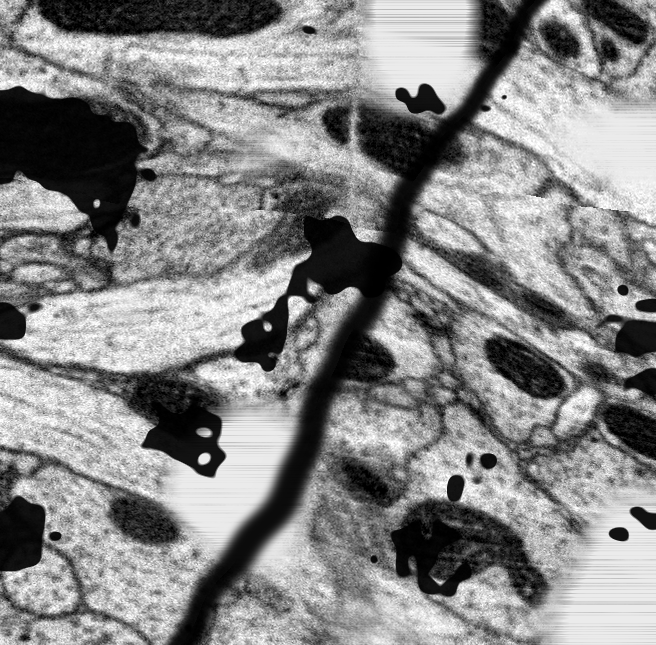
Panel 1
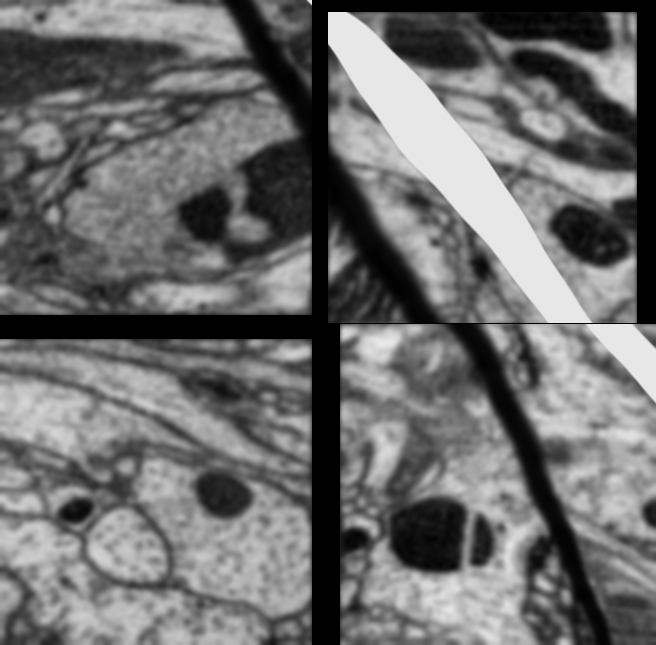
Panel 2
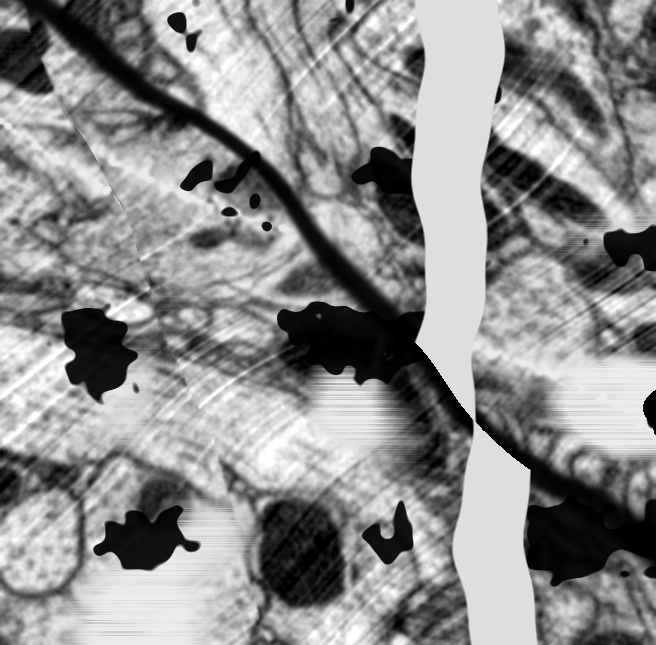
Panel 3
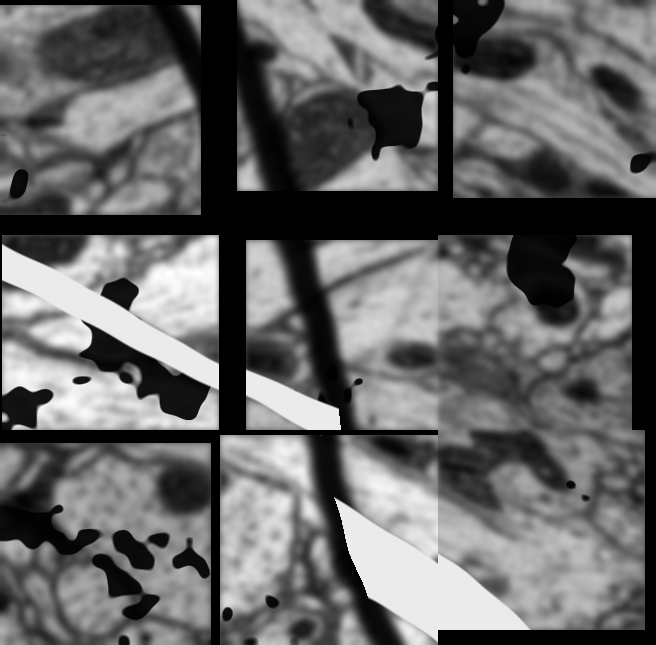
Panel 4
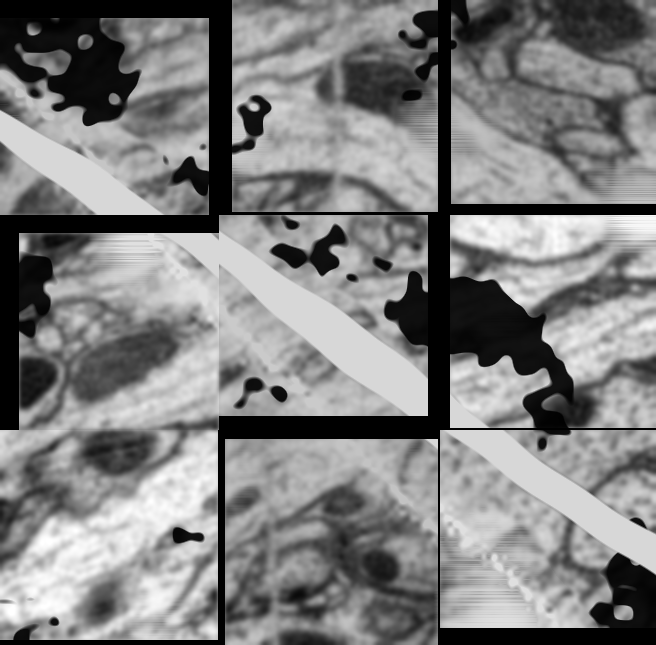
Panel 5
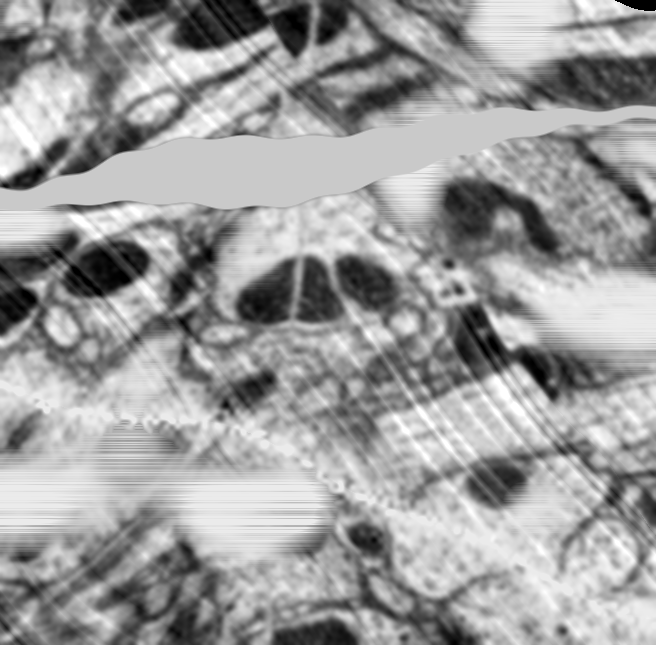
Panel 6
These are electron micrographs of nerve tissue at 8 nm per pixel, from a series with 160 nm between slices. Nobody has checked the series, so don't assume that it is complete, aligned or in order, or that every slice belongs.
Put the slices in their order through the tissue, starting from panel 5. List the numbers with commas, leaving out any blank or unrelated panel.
5, 4, 1, 6, 2, 3

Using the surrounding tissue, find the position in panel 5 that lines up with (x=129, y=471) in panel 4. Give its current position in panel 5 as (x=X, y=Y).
(x=610, y=405)

